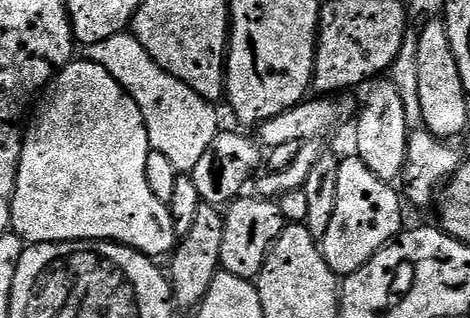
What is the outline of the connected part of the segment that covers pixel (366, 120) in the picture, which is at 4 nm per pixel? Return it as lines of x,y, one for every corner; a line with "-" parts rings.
377,81
377,86
369,92
368,99
362,102
362,109
355,119
355,153
362,160
362,164
366,164
370,172
374,172
374,176
392,184
397,181
395,178
399,179
403,175
410,131
406,124
406,108
402,104
402,96
398,96
398,88
394,88
391,81
380,81

